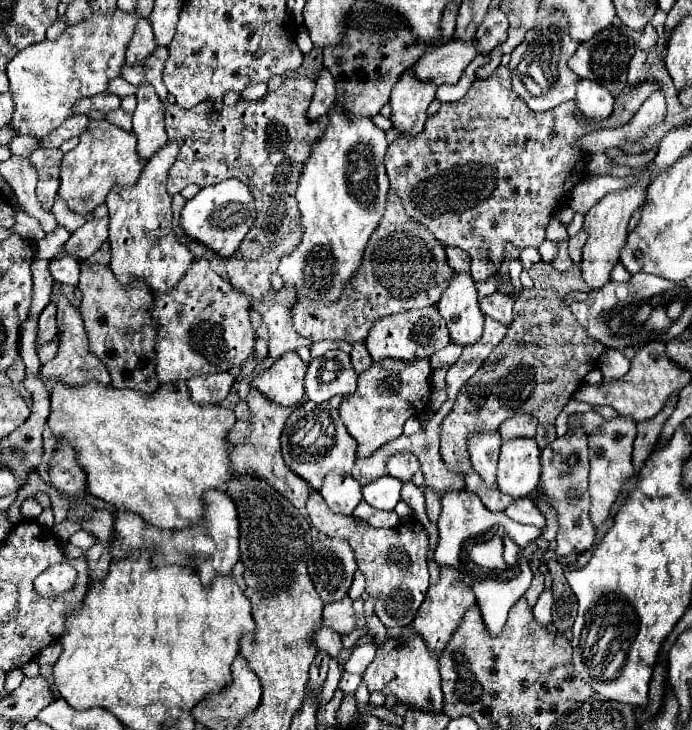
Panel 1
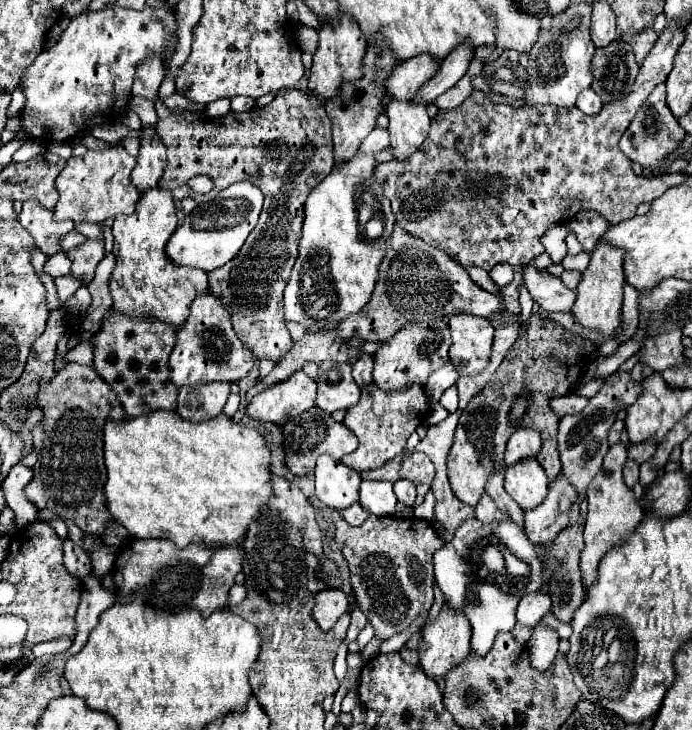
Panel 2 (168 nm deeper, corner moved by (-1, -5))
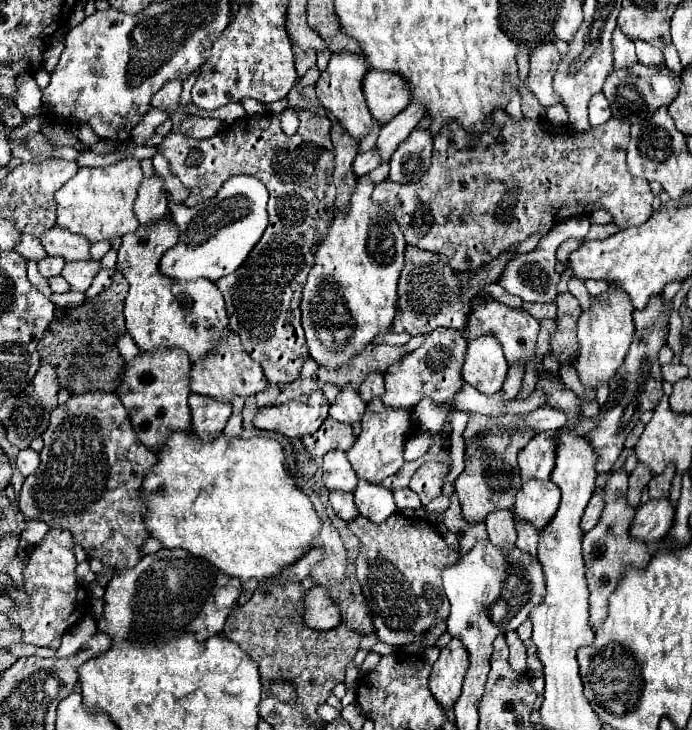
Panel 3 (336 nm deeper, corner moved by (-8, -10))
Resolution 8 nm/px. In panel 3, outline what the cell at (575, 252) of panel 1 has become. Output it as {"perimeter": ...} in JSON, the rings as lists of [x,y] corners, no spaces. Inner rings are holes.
{"perimeter":[[[612,222],[612,224],[592,224],[590,232],[588,232],[588,240],[602,240],[606,236],[616,234],[620,228]]]}

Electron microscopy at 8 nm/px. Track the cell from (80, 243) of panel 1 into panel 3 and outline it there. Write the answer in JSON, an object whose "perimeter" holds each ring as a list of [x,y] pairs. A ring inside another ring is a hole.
{"perimeter":[[[82,260],[82,262],[68,262],[62,270],[62,276],[68,280],[72,290],[86,292],[98,272],[100,272],[98,260],[90,260],[90,262]]]}

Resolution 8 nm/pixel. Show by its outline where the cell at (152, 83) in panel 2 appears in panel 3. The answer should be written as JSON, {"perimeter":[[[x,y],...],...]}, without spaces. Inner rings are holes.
{"perimeter":[[[172,80],[160,92],[156,92],[152,104],[172,116],[180,108],[180,92],[182,92],[182,82]]]}

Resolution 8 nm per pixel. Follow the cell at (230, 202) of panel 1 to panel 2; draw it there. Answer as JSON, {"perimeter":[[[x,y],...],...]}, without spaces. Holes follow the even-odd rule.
{"perimeter":[[[239,181],[229,185],[213,201],[199,205],[195,211],[187,215],[185,223],[175,231],[175,235],[171,235],[167,243],[169,259],[177,265],[199,267],[207,273],[225,265],[239,253],[245,239],[257,225],[261,207],[263,207],[263,195],[255,185],[251,185],[249,181]]]}

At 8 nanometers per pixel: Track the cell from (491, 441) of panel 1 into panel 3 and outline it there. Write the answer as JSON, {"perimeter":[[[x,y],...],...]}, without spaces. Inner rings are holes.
{"perimeter":[[[514,518],[514,520],[516,520],[516,530],[518,530],[516,546],[522,552],[528,552],[532,558],[536,558],[536,552],[538,552],[538,532],[536,532],[536,528],[532,528],[532,524],[522,522],[518,518]]]}

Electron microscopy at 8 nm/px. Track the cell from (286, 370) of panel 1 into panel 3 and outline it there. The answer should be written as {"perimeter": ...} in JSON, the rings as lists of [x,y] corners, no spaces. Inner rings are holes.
{"perimeter":[[[312,392],[282,406],[262,408],[254,418],[254,426],[260,430],[280,432],[288,438],[302,438],[322,426],[328,416],[328,408],[324,394]]]}

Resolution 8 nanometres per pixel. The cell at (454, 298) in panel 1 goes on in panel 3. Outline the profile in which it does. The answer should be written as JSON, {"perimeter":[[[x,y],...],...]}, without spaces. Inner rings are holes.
{"perimeter":[[[480,336],[480,340],[468,342],[466,362],[464,362],[464,382],[474,386],[484,396],[492,396],[502,390],[508,374],[508,364],[504,360],[500,342],[490,336]]]}

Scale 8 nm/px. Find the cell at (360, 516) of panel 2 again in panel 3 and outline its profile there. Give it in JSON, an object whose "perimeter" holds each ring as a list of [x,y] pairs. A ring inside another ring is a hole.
{"perimeter":[[[330,490],[330,504],[332,504],[332,510],[346,522],[350,522],[350,520],[354,520],[358,516],[356,504],[354,504],[350,492]]]}

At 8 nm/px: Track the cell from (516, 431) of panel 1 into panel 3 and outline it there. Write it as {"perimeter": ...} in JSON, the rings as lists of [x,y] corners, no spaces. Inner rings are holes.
{"perimeter":[[[542,432],[534,436],[518,454],[522,480],[550,480],[556,460],[556,432]]]}

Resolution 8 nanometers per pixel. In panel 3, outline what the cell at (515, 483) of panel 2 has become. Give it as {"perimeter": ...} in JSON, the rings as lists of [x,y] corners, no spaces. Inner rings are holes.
{"perimeter":[[[526,480],[516,496],[514,516],[530,522],[538,532],[554,518],[560,504],[560,490],[552,480],[540,484],[540,480]]]}

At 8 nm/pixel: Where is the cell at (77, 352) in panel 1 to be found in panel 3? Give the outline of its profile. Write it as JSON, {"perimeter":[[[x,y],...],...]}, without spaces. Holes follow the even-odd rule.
{"perimeter":[[[106,392],[70,396],[66,404],[52,410],[48,430],[42,438],[44,448],[40,452],[40,466],[24,480],[18,496],[20,512],[26,520],[44,520],[50,528],[66,528],[72,532],[76,544],[84,548],[88,558],[98,558],[102,564],[116,570],[136,566],[142,558],[142,544],[150,536],[144,524],[148,506],[140,494],[142,478],[158,460],[152,450],[140,444],[120,398]]]}

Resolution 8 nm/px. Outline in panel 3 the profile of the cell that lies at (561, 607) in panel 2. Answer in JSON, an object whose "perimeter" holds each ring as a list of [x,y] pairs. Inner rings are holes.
{"perimeter":[[[598,488],[598,490],[594,492],[594,496],[592,496],[592,500],[590,500],[584,516],[582,516],[582,530],[584,530],[584,532],[588,532],[590,528],[596,526],[602,510],[604,510],[604,488]]]}

